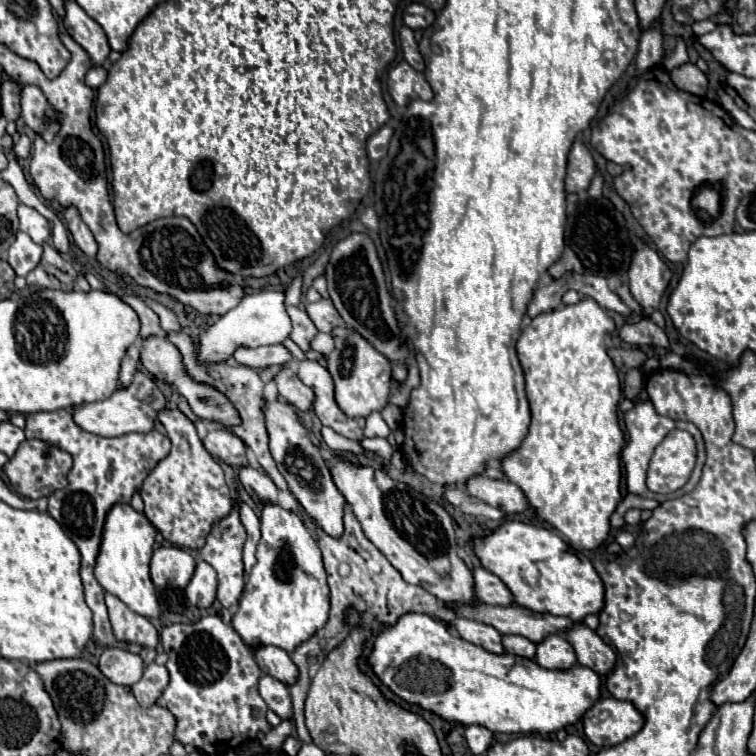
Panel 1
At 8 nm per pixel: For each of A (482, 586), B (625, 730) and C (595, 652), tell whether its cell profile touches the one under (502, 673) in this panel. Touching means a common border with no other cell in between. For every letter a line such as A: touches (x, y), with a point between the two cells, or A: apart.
A: apart
B: touches (591, 707)
C: touches (591, 669)

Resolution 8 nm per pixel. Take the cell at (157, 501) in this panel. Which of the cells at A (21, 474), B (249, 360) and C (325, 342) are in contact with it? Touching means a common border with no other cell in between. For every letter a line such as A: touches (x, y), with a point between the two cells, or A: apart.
A: apart
B: apart
C: apart

